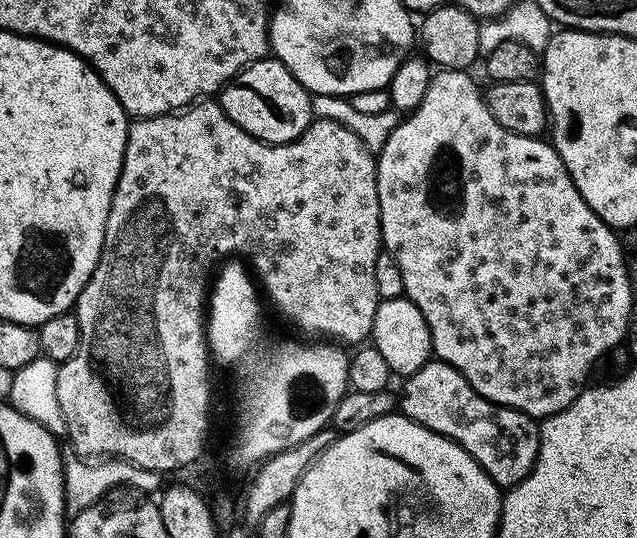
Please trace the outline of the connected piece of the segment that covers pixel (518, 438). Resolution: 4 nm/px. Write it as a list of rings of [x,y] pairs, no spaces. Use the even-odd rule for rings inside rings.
[[[431,359],[420,371],[409,374],[402,385],[396,405],[403,417],[428,427],[428,431],[455,441],[476,459],[476,463],[499,487],[518,485],[534,470],[538,458],[540,425],[527,413],[494,405],[484,399],[456,371],[444,361]]]

